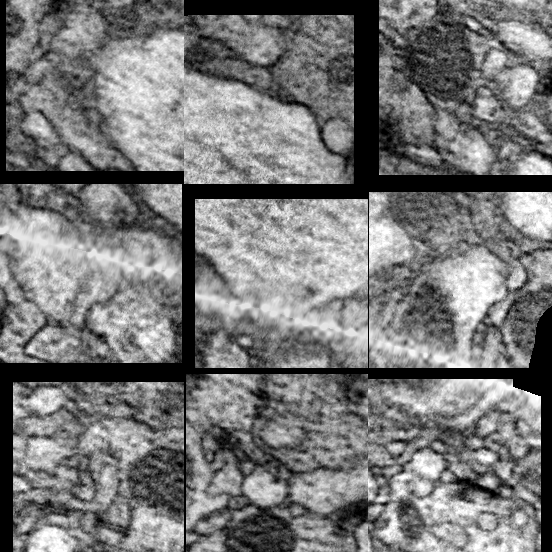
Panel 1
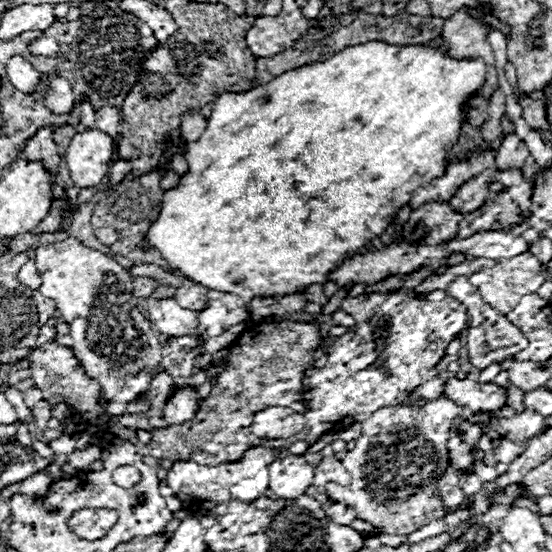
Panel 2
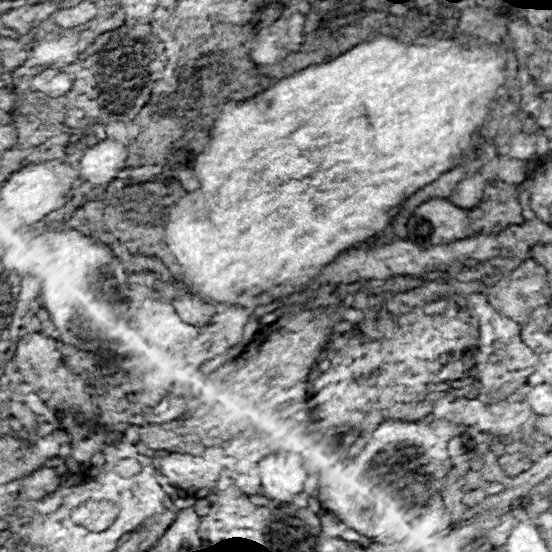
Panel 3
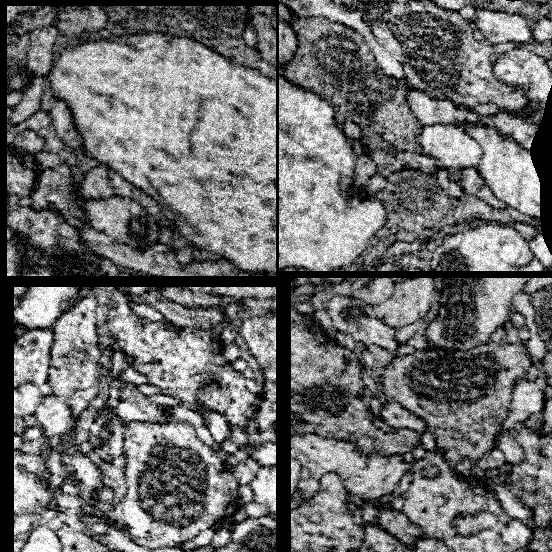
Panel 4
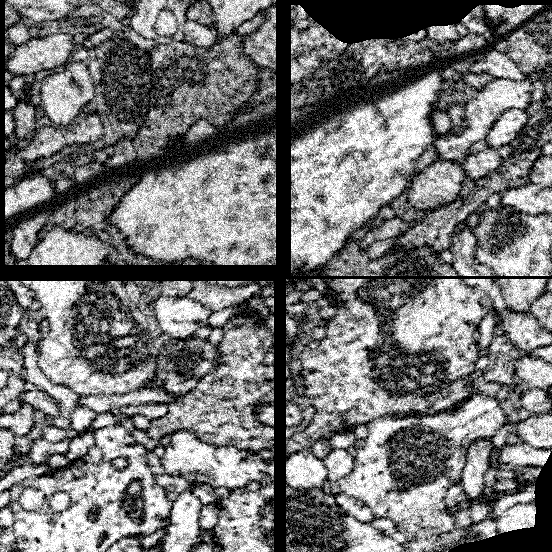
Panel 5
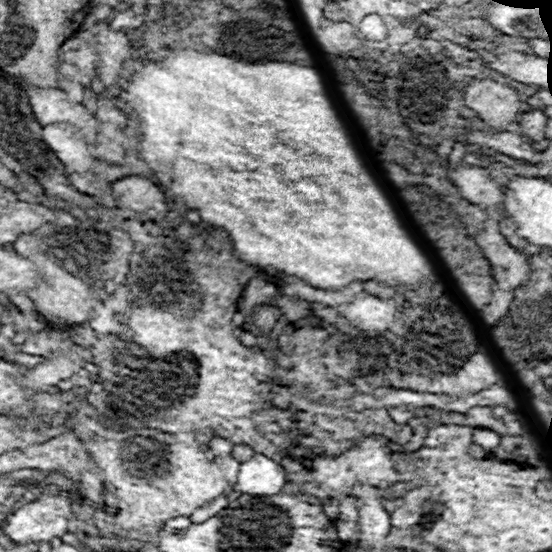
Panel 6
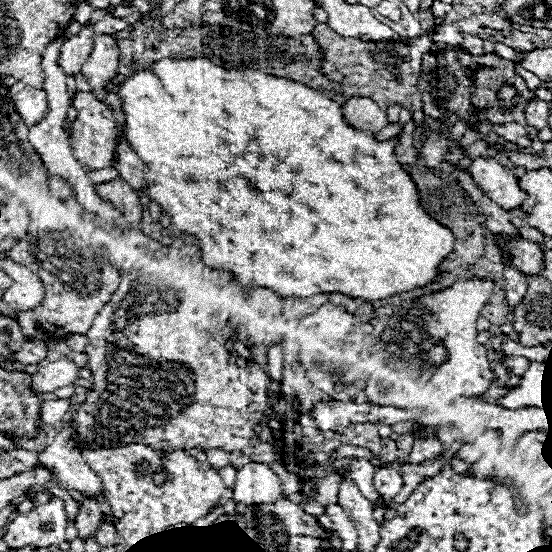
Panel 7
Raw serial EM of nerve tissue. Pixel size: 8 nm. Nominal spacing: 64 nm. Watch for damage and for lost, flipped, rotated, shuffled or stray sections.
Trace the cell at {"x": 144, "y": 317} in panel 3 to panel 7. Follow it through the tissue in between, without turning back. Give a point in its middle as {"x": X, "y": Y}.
{"x": 331, "y": 323}

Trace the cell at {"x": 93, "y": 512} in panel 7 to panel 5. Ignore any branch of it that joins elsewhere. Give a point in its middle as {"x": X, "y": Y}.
{"x": 476, "y": 455}

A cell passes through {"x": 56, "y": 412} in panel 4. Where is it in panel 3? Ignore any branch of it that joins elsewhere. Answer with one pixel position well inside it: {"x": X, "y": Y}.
{"x": 506, "y": 417}

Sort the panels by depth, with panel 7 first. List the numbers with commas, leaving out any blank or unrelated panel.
7, 6, 5, 1, 2, 3, 4

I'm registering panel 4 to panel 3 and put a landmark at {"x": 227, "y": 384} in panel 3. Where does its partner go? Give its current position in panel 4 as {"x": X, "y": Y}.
{"x": 340, "y": 366}

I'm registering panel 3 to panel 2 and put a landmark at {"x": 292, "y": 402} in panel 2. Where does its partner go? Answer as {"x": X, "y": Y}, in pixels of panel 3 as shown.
{"x": 295, "y": 412}

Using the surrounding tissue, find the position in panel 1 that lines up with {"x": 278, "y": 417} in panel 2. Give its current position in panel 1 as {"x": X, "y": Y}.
{"x": 283, "y": 422}

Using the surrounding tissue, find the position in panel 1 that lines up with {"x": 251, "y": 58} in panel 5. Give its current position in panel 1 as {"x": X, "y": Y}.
{"x": 284, "y": 53}

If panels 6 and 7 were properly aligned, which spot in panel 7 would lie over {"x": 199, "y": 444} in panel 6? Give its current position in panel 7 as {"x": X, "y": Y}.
{"x": 197, "y": 452}

